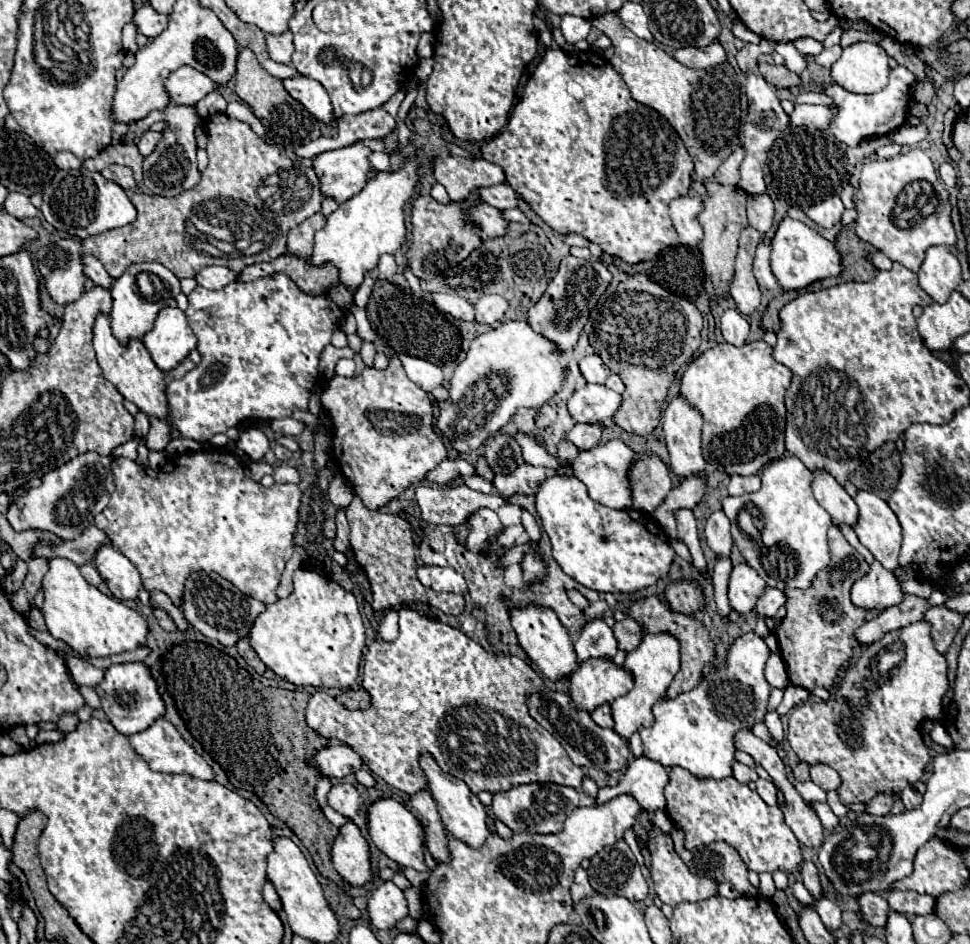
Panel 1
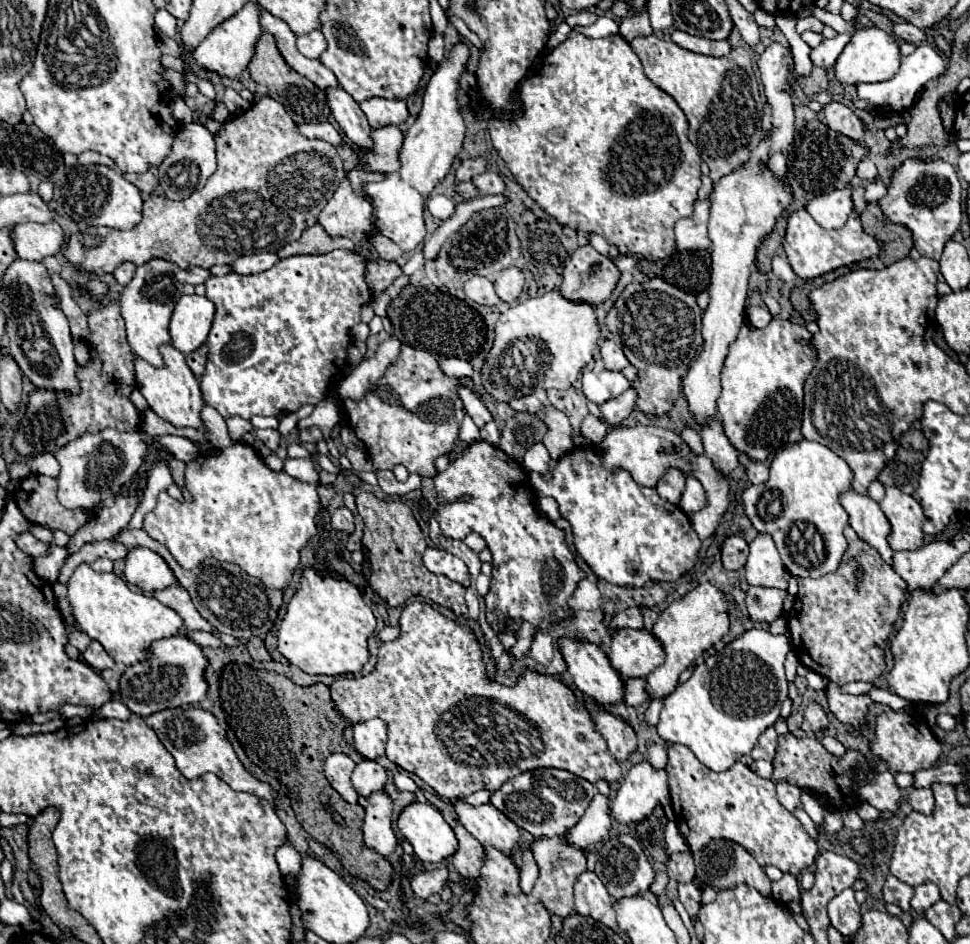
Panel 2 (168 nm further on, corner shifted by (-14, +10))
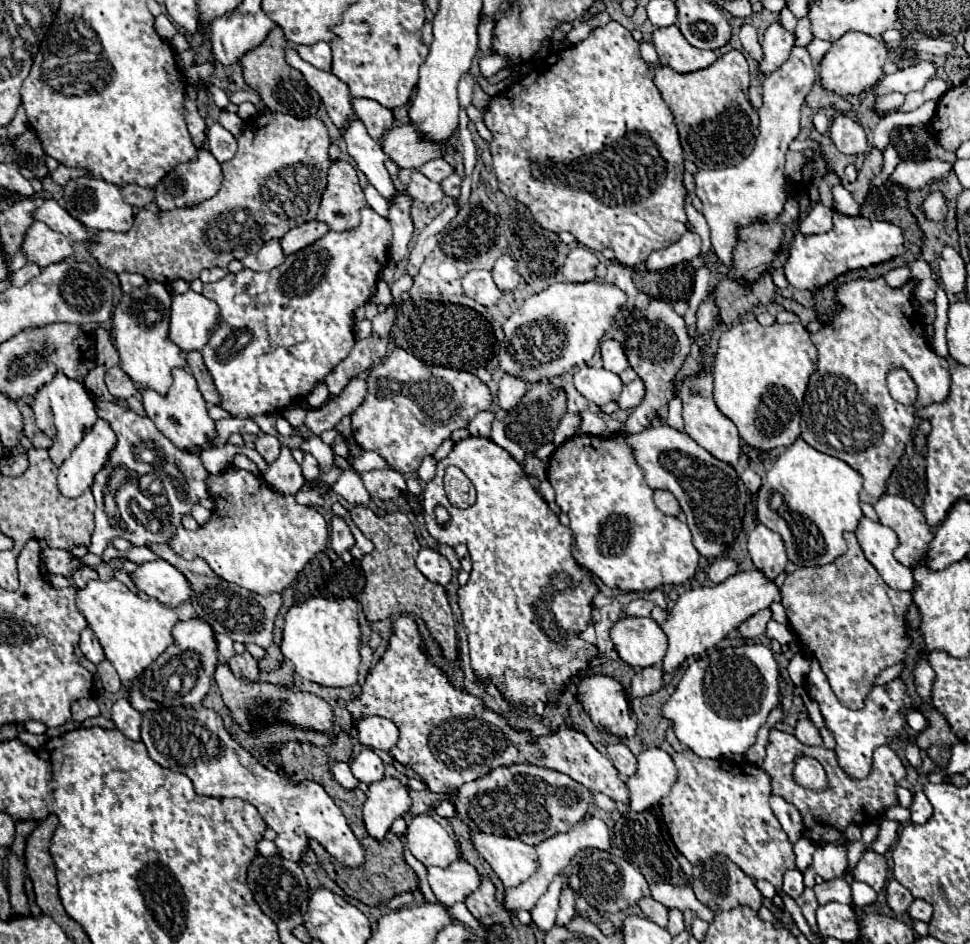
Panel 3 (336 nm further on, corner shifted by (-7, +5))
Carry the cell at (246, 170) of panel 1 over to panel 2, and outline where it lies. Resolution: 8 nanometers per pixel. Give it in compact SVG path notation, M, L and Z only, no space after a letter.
M263 97L245 113L225 121L215 135L215 143L219 167L207 179L207 185L203 189L191 193L181 201L171 201L165 195L151 193L145 197L143 221L133 229L121 231L111 227L87 227L85 231L73 233L67 239L67 243L63 245L63 257L83 273L101 277L103 273L113 273L115 267L125 261L143 265L159 257L179 267L197 265L209 269L213 265L227 265L243 255L251 255L253 245L255 253L277 253L283 245L297 241L307 227L317 223L317 215L323 211L335 189L347 177L343 161L339 159L335 147L321 139L301 137L283 105L271 97Z

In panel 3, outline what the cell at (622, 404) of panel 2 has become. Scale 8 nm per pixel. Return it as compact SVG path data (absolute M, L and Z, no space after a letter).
M636 378L636 380L632 380L630 384L626 384L626 386L624 386L624 390L622 390L620 398L618 398L618 404L620 404L620 408L622 408L622 410L634 408L634 406L638 406L638 404L642 402L644 394L646 394L644 382L642 382L640 378Z

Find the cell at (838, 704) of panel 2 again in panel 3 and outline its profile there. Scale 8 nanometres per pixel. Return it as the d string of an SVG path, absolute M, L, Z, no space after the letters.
M812 658L810 672L806 674L804 688L810 694L812 700L818 702L822 718L826 728L832 732L836 740L836 760L838 766L850 776L850 778L866 778L872 770L872 752L880 744L896 742L906 726L906 714L902 714L904 706L912 706L912 696L906 692L906 684L900 678L894 678L892 682L886 682L882 686L876 686L868 698L868 706L862 710L850 710L838 702L834 696L826 674L822 672L816 658Z

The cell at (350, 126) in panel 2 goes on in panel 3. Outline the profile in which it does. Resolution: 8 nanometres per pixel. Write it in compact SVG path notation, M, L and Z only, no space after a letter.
M358 118L350 120L350 126L342 130L342 136L346 140L348 146L348 154L354 158L356 166L364 172L364 176L368 178L368 182L386 198L392 200L398 194L396 184L392 182L384 162L386 162L386 154L382 150L382 146L370 138L370 134L366 132L364 124Z

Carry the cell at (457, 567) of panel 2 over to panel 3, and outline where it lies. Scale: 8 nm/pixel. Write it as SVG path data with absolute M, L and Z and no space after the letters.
M422 548L416 556L416 566L418 570L430 580L430 582L436 582L436 584L442 584L446 586L450 580L452 580L452 568L450 568L450 562L436 550L432 548Z

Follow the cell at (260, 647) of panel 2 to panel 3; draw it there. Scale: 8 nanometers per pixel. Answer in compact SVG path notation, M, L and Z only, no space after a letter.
M250 652L238 654L228 660L228 666L234 676L238 678L248 678L248 680L258 680L258 662L250 656Z

